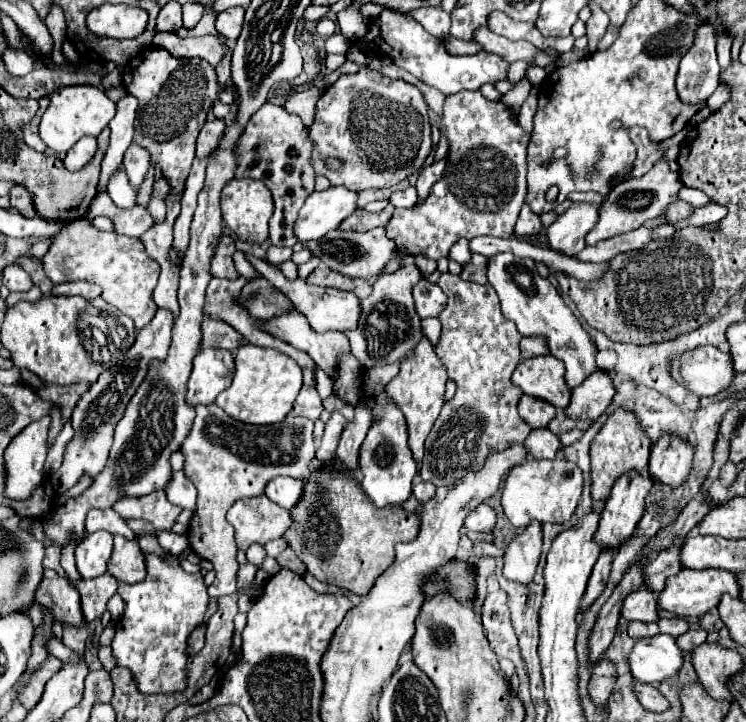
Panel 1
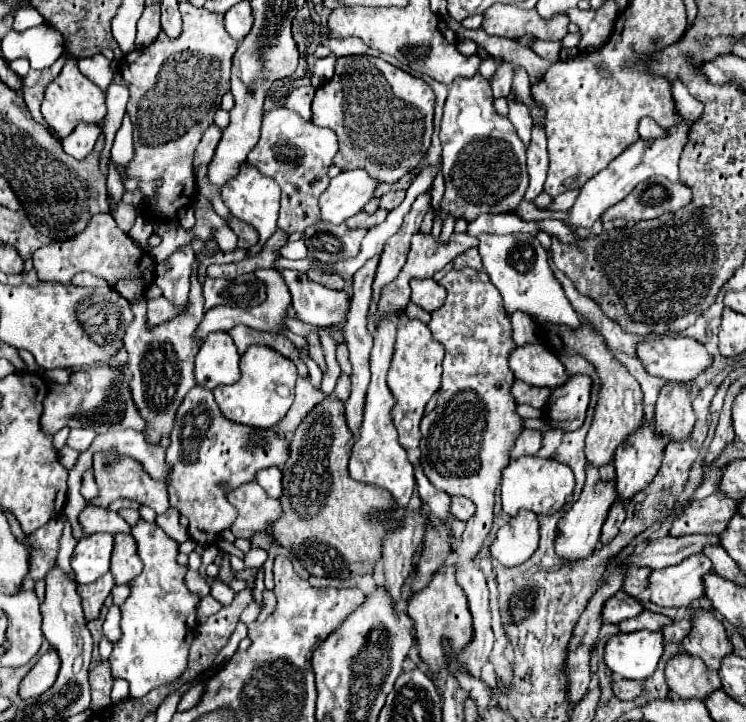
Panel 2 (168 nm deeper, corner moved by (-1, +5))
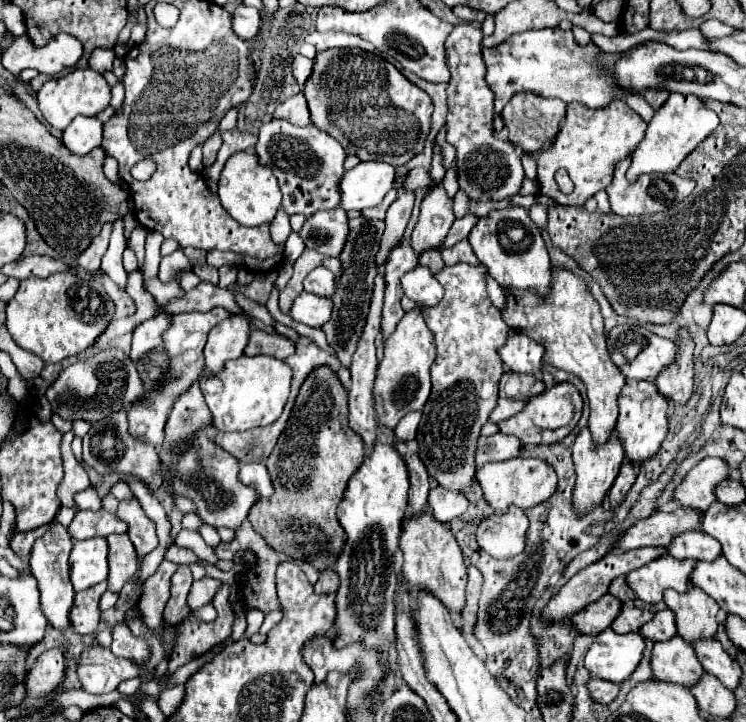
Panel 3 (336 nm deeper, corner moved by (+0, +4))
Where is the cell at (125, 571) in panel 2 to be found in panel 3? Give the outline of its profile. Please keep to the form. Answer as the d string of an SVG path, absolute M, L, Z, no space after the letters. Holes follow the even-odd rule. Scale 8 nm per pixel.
M111 534L107 536L109 542L109 590L121 592L121 588L135 576L139 562L135 548L127 534Z

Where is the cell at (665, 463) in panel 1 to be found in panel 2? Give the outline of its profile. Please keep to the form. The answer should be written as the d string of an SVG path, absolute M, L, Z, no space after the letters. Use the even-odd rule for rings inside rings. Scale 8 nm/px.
M666 383L656 401L656 431L668 439L686 439L694 427L690 387L684 383Z

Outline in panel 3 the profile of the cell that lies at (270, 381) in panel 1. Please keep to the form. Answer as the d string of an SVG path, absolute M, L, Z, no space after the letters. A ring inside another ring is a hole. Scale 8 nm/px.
M241 356L225 364L225 370L213 376L203 377L199 383L206 404L213 414L213 426L221 432L245 432L249 428L259 428L273 424L277 416L281 416L287 396L291 390L291 368L277 358L271 356Z

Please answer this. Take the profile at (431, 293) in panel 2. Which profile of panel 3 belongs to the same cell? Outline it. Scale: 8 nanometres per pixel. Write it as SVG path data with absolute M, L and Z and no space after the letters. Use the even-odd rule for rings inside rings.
M417 266L415 270L407 272L401 278L401 284L403 284L405 296L417 302L419 306L437 306L443 298L441 284L435 280L431 270L425 266Z

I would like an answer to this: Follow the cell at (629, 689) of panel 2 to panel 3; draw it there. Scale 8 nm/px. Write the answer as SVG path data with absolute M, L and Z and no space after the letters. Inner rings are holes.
M591 678L589 684L587 684L587 688L589 688L591 696L593 696L597 702L601 702L601 704L613 702L613 700L617 698L617 694L619 694L619 686L617 686L617 684L605 682L605 680L601 680L601 678Z

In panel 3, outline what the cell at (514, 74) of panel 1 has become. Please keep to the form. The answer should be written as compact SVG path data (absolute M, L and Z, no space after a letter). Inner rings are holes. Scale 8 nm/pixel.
M519 92L509 100L509 104L501 112L505 126L509 128L509 140L513 144L519 144L525 152L537 152L545 144L549 144L557 130L561 120L565 118L565 102L563 100L553 100L553 98L543 98L543 96L533 96L531 92Z

